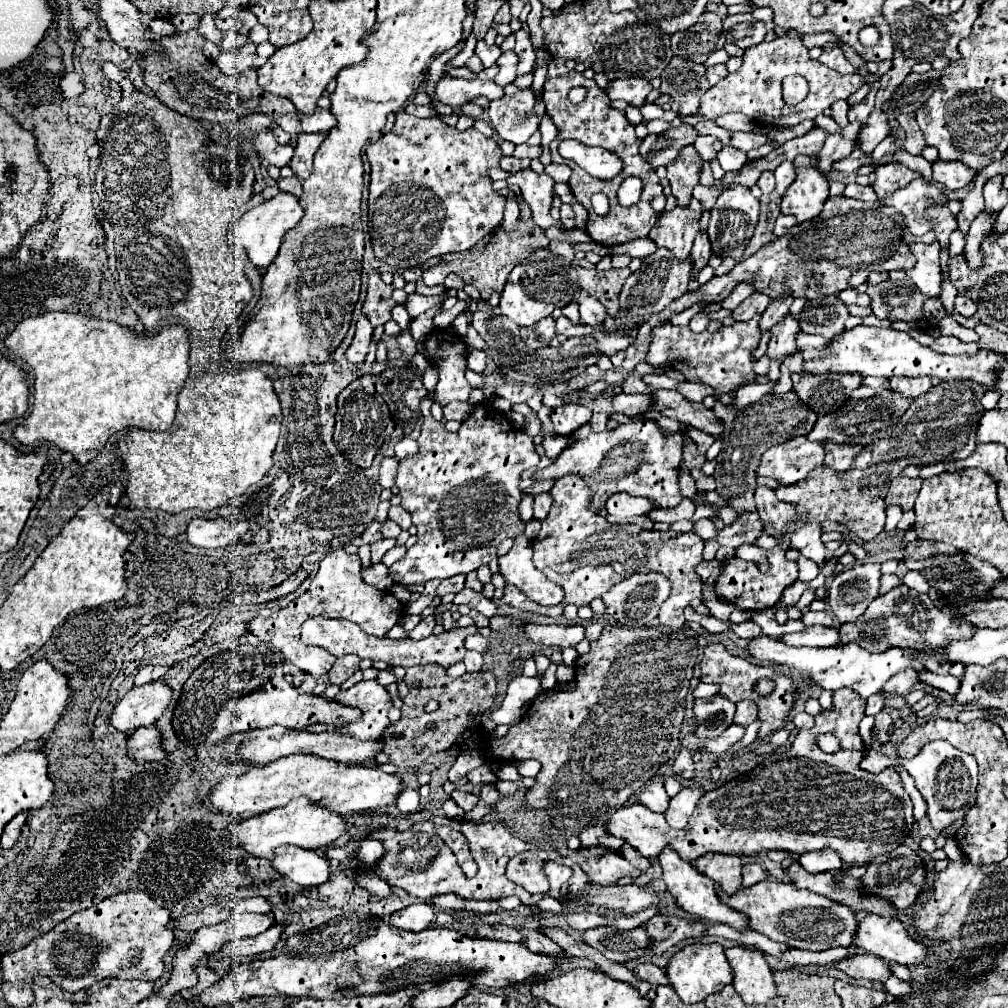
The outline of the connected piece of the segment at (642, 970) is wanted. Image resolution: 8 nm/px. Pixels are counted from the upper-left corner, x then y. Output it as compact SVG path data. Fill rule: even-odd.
M640 964L634 968L634 976L640 980L646 980L650 984L668 984L668 976L662 968L654 964Z

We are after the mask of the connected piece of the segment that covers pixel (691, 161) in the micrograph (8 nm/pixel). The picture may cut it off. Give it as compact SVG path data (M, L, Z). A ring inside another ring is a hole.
M684 146L684 150L680 150L678 158L666 166L668 182L672 188L672 194L678 200L678 206L688 206L688 202L692 198L692 190L700 178L698 176L700 168L702 168L702 158L696 154L696 150L692 146Z

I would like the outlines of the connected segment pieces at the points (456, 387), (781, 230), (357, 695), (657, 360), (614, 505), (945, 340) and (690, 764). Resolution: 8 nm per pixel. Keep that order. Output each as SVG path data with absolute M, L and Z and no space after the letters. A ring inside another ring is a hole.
M434 330L424 338L424 354L426 360L438 370L434 402L440 406L454 400L466 402L472 388L464 378L468 348L462 338L450 330Z
M780 214L780 216L776 218L776 228L774 228L774 234L776 234L776 236L786 234L786 232L788 232L794 224L796 224L796 218L792 218L790 214Z
M362 680L350 690L340 692L334 700L362 710L362 718L344 728L338 728L340 732L346 732L360 740L378 740L382 732L390 726L386 714L392 708L392 698L388 690L378 684L378 680Z
M754 316L746 322L734 322L718 332L692 332L688 326L674 326L664 322L654 326L650 332L650 346L646 362L650 366L666 366L680 372L690 382L700 382L714 388L716 396L734 394L740 386L756 382L756 358L754 352L760 342L760 316Z
M622 492L622 494L612 494L612 498L608 498L606 510L608 514L618 518L630 518L630 516L640 516L650 512L652 504L646 498L636 498Z
M940 336L928 344L934 352L944 352L944 354L974 354L978 346L974 342L962 342L952 336Z
M682 748L676 762L674 762L674 772L682 778L692 778L694 772L696 772L696 766L694 766L694 760L692 760L692 754L688 748Z

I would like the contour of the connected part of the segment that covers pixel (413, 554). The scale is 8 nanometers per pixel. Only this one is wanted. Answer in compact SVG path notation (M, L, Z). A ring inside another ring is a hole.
M429 398L421 402L422 432L417 439L418 454L398 460L398 474L394 480L402 498L400 506L408 510L412 514L412 522L418 524L418 542L408 548L402 560L388 568L392 580L400 584L424 584L432 578L468 574L478 570L482 564L488 564L492 558L506 554L512 548L514 538L524 532L524 524L518 516L518 502L522 498L518 488L520 474L540 462L532 438L518 432L512 422L492 406L476 406L470 418L462 422L460 430L452 434L444 430L442 422L435 421L430 412L432 405ZM444 466L452 466L452 474Z

